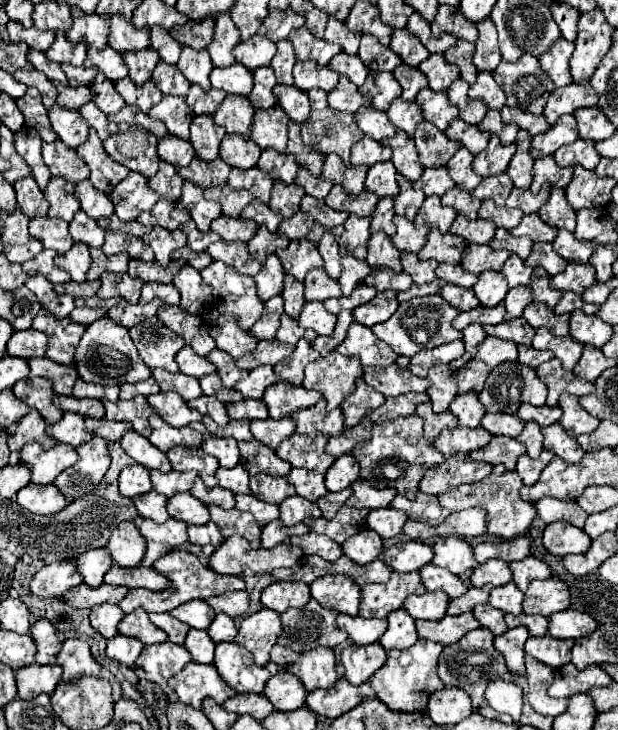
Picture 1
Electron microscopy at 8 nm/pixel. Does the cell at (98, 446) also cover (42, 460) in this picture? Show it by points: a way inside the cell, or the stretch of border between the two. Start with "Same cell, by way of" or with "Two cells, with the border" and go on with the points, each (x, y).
Two cells, with the border (53, 484), (54, 479), (64, 469), (78, 462), (79, 455), (76, 448)

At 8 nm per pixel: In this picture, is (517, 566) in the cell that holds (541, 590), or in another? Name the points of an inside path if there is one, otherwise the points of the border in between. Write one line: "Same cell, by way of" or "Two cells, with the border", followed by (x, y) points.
Two cells, with the border (525, 594), (532, 581), (549, 579), (551, 576)

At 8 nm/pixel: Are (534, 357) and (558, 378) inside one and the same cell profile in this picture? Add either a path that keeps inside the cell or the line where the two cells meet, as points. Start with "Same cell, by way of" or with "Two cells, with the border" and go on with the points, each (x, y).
Two cells, with the border (536, 370), (540, 365), (542, 365), (542, 363), (545, 363), (546, 361), (555, 358)

